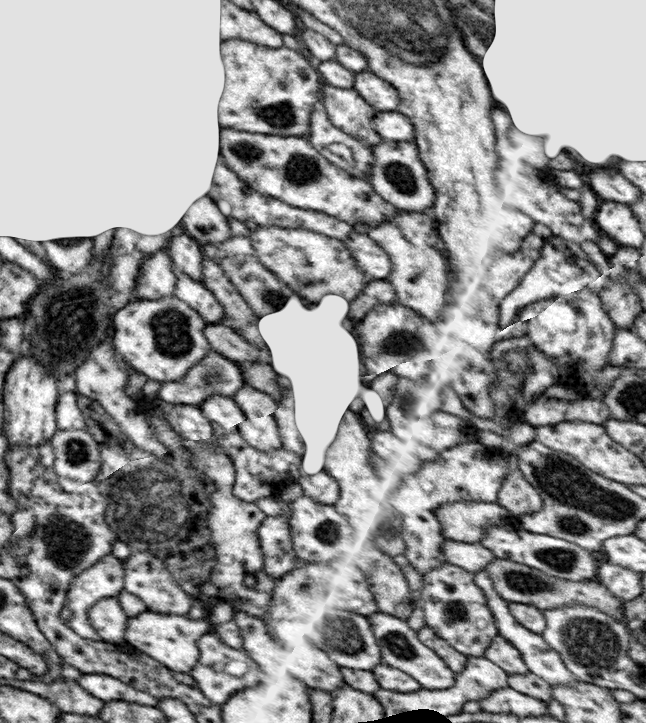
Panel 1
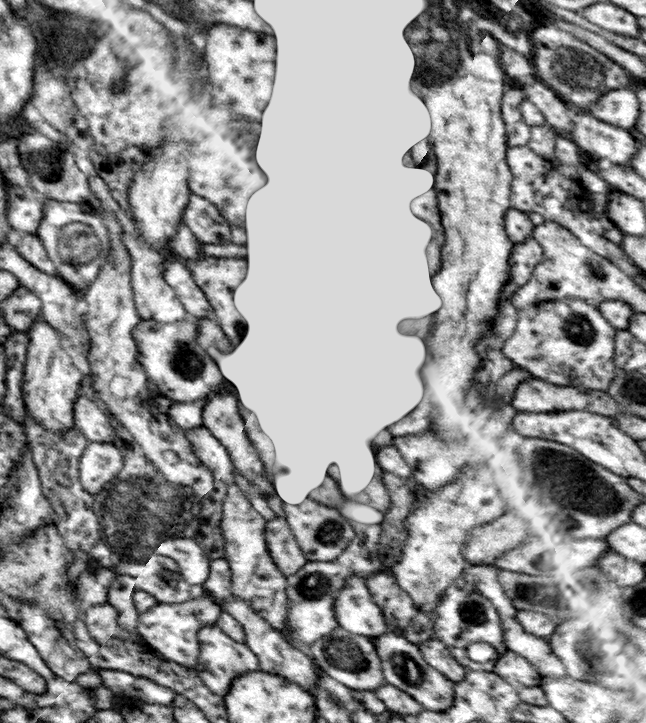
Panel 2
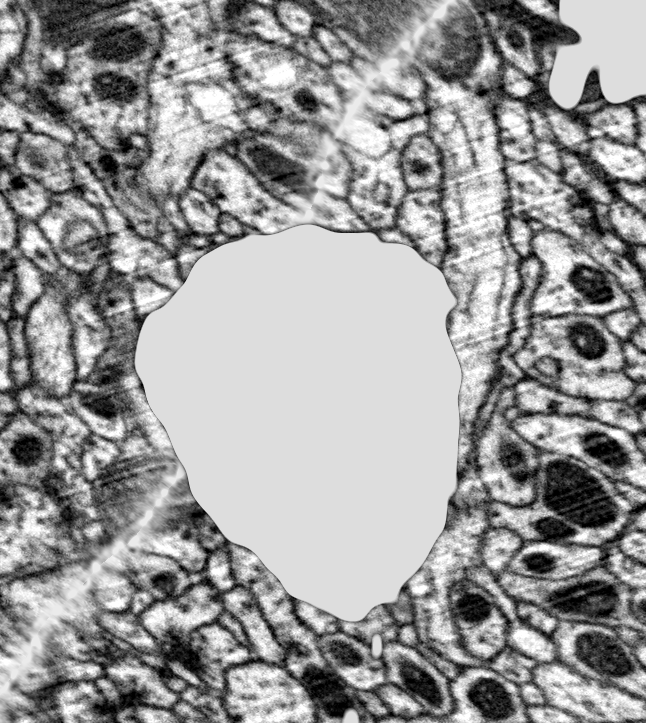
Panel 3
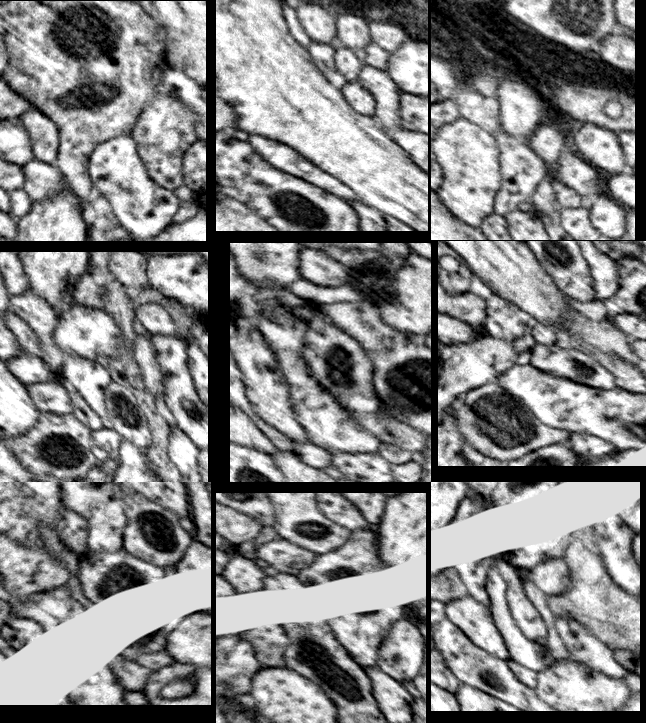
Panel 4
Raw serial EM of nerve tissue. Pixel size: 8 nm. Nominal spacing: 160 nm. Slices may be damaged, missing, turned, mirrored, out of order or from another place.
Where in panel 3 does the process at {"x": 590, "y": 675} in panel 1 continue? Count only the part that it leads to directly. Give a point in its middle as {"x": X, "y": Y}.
{"x": 595, "y": 650}

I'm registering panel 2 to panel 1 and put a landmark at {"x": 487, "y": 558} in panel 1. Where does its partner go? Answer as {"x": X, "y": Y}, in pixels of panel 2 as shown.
{"x": 489, "y": 569}

